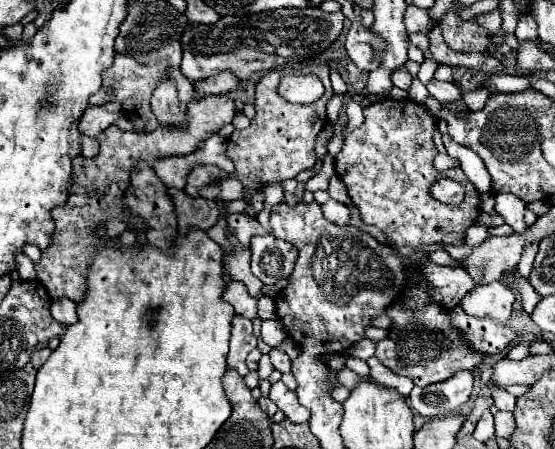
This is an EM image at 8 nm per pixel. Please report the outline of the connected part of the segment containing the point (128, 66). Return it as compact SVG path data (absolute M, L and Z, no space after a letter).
M117 55L111 69L107 69L103 73L101 89L95 95L91 95L91 105L105 105L109 101L121 101L125 117L135 119L135 123L133 123L135 131L153 131L159 123L157 123L151 107L149 107L149 99L151 99L155 85L163 77L163 71L167 71L167 65L163 65L163 63L141 65L135 59L129 59L127 55Z

